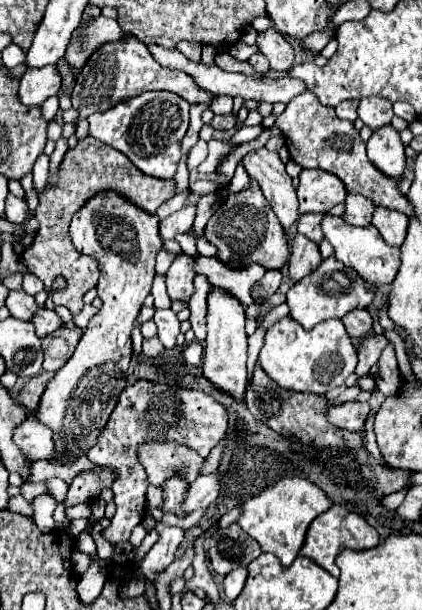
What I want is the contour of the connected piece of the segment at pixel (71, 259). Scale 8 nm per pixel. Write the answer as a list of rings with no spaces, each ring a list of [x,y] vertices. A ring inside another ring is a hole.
[[[93,137],[81,139],[77,143],[77,147],[69,149],[65,153],[57,177],[59,177],[59,183],[55,183],[55,185],[47,183],[39,195],[39,207],[35,211],[35,219],[39,221],[41,227],[39,227],[33,243],[21,255],[21,259],[29,267],[29,271],[43,281],[45,291],[49,293],[49,297],[53,299],[55,305],[65,305],[71,311],[71,315],[79,315],[79,311],[83,309],[83,295],[89,289],[93,289],[99,281],[99,267],[95,258],[79,253],[71,243],[69,223],[71,223],[71,217],[75,215],[75,211],[81,209],[81,205],[95,193],[113,189],[113,191],[119,191],[121,195],[125,195],[135,205],[139,205],[141,209],[155,213],[161,203],[165,203],[169,197],[173,197],[175,181],[157,181],[155,177],[145,177],[145,173],[137,173],[137,169],[133,169],[133,165],[129,165],[129,159],[123,153],[117,153],[113,147],[101,143]],[[55,277],[63,277],[67,287],[57,289],[51,295],[51,285],[53,285]]]

